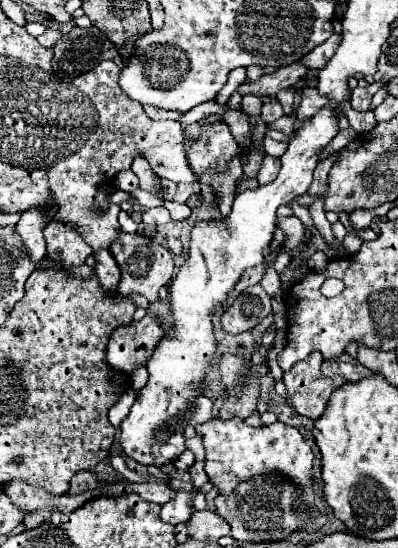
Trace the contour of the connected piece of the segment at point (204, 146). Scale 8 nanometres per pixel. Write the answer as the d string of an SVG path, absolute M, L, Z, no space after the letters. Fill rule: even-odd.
M225 121L203 123L199 139L183 139L183 147L197 179L209 169L225 173L229 161L243 155L243 147L235 141Z

